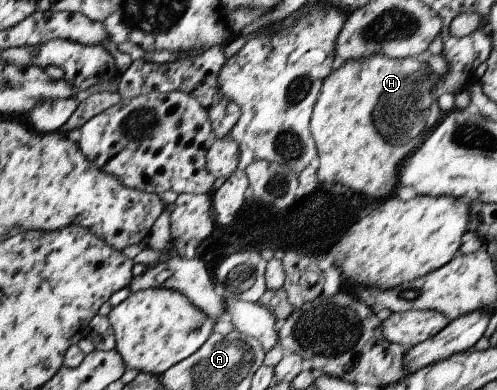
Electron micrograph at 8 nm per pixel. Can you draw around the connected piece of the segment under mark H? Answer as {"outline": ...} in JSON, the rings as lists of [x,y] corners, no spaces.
{"outline":[[[373,54],[363,60],[336,64],[323,82],[310,122],[319,159],[317,176],[323,186],[339,182],[347,186],[351,194],[363,192],[379,200],[394,195],[399,184],[397,172],[401,168],[401,160],[427,140],[443,116],[438,105],[440,95],[436,92],[440,76],[427,64],[427,55],[393,60],[383,54]]]}

